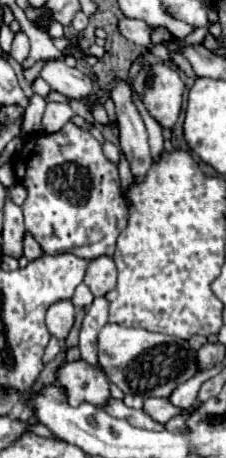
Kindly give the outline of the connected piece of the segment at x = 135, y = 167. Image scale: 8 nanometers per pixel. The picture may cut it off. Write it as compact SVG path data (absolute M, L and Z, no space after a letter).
M115 80L111 98L117 108L117 118L119 118L119 142L121 150L131 166L133 178L143 180L143 176L149 172L153 160L149 152L149 142L147 142L147 130L145 124L137 112L137 108L131 102L131 88L123 80Z

